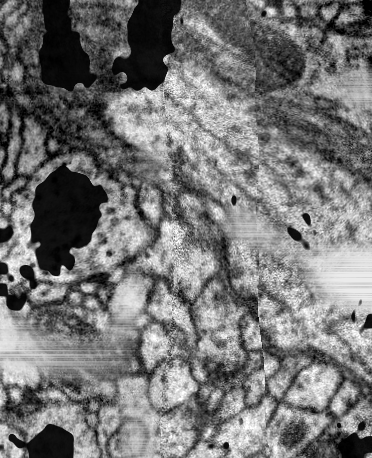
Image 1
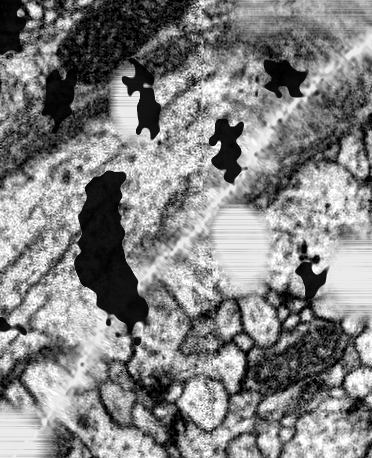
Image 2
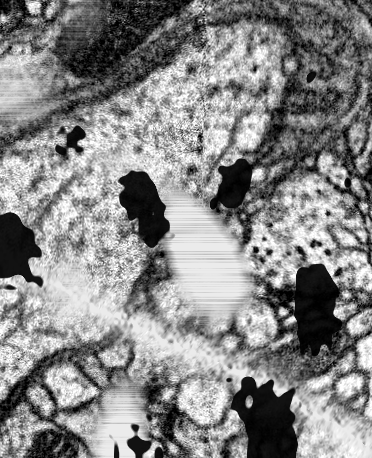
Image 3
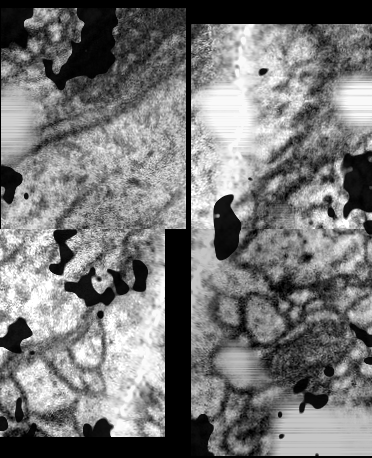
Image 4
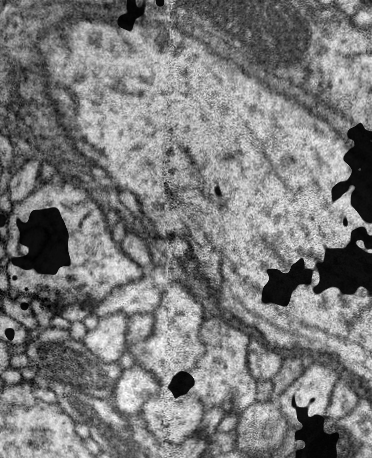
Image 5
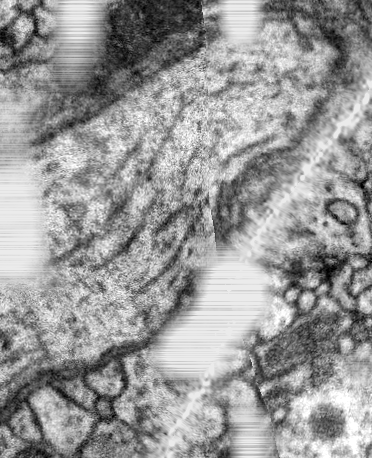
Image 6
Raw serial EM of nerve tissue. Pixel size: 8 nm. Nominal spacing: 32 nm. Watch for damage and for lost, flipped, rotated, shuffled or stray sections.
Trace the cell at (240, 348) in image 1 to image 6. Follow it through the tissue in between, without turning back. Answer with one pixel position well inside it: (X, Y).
(149, 400)

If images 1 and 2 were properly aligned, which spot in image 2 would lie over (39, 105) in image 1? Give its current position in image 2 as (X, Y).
(345, 109)

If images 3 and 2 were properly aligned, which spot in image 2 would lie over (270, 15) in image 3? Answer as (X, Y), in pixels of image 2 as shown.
(266, 32)

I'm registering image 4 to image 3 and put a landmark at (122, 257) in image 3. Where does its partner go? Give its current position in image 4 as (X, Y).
(103, 240)

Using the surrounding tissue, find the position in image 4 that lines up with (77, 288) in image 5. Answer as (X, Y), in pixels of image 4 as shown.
(299, 270)

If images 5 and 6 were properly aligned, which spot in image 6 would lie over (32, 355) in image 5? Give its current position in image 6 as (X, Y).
(345, 326)

